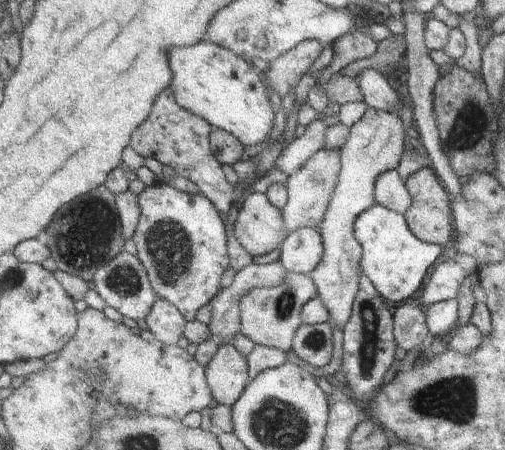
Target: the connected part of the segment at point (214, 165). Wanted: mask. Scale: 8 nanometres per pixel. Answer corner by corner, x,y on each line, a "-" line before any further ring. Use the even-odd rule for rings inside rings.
170,86
157,97
149,119
133,131
130,146
143,158
154,158
161,164
173,168
177,175
189,179
220,213
227,214
235,201
235,189
225,177
223,164
212,153
211,129
212,126
205,119
177,104
174,90

